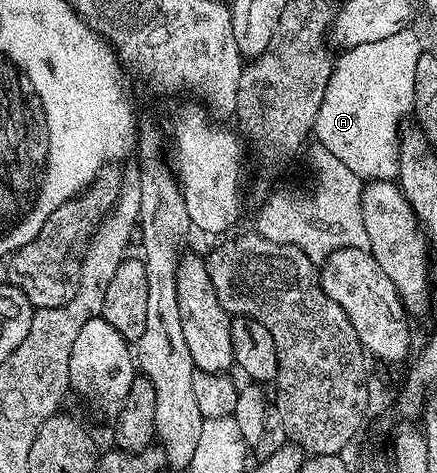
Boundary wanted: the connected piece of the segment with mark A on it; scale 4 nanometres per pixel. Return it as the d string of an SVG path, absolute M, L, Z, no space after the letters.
M405 28L386 40L345 49L335 59L314 138L362 180L392 180L399 173L400 131L403 118L412 114L414 68L421 53L419 36Z

